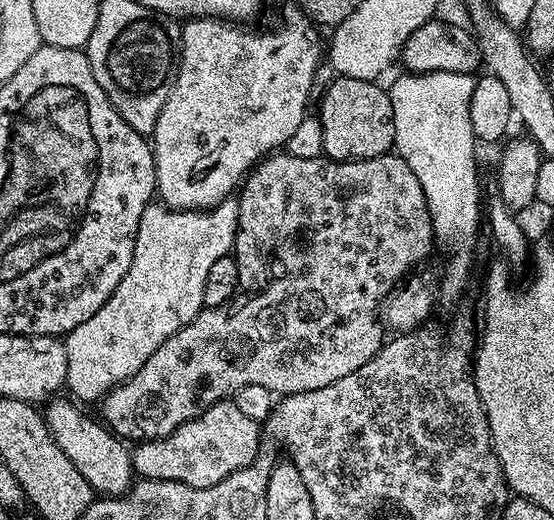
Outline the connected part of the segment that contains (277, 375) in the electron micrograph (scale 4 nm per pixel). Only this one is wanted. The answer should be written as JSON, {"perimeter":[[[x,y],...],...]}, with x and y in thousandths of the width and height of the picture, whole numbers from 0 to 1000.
{"perimeter":[[[505,292],[480,304],[449,333],[431,367],[430,387],[433,398],[422,475],[422,494],[430,508],[430,554],[424,569],[408,588],[363,596],[361,606],[348,619],[336,623],[314,648],[300,654],[300,662],[292,662],[292,669],[285,669],[285,677],[278,677],[278,685],[271,685],[271,692],[256,700],[256,708],[240,727],[231,727],[222,740],[209,742],[186,765],[186,817],[193,819],[211,842],[238,854],[283,850],[289,842],[307,838],[338,812],[348,812],[386,777],[417,767],[431,750],[451,740],[480,746],[498,762],[518,762],[588,746],[617,731],[617,723],[632,723],[632,715],[646,715],[646,708],[653,708],[653,700],[666,696],[697,656],[697,635],[690,625],[686,602],[700,567],[756,513],[751,512],[756,504],[769,502],[773,487],[783,481],[780,425],[762,369],[762,354],[755,354],[755,338],[740,331],[740,315],[733,315],[733,308],[726,308],[713,292],[644,312],[603,312],[597,304],[583,300],[547,304]]]}

